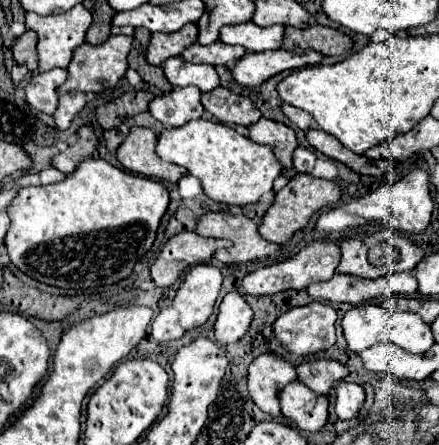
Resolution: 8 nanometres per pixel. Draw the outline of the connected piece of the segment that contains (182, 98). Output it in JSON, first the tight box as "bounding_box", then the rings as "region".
{"bounding_box":[149,86,205,128],"region":[[[193,86],[173,88],[171,92],[149,102],[149,114],[165,128],[177,128],[187,124],[189,120],[201,118],[203,110],[205,108],[201,104],[201,92]]]}

